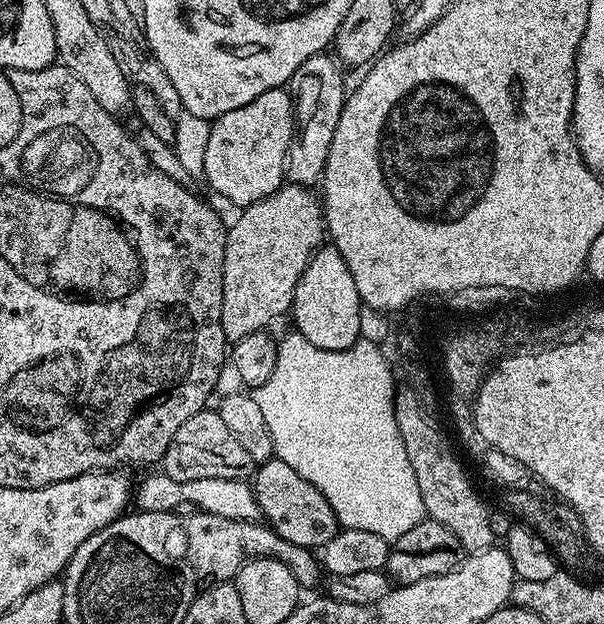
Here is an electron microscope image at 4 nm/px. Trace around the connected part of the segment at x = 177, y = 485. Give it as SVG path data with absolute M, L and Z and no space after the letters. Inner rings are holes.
M157 474L146 477L134 488L134 504L141 512L175 512L178 506L183 506L186 502L191 502L197 510L209 512L218 518L254 521L261 519L255 487L248 480L194 478L194 482L178 482L169 476Z

